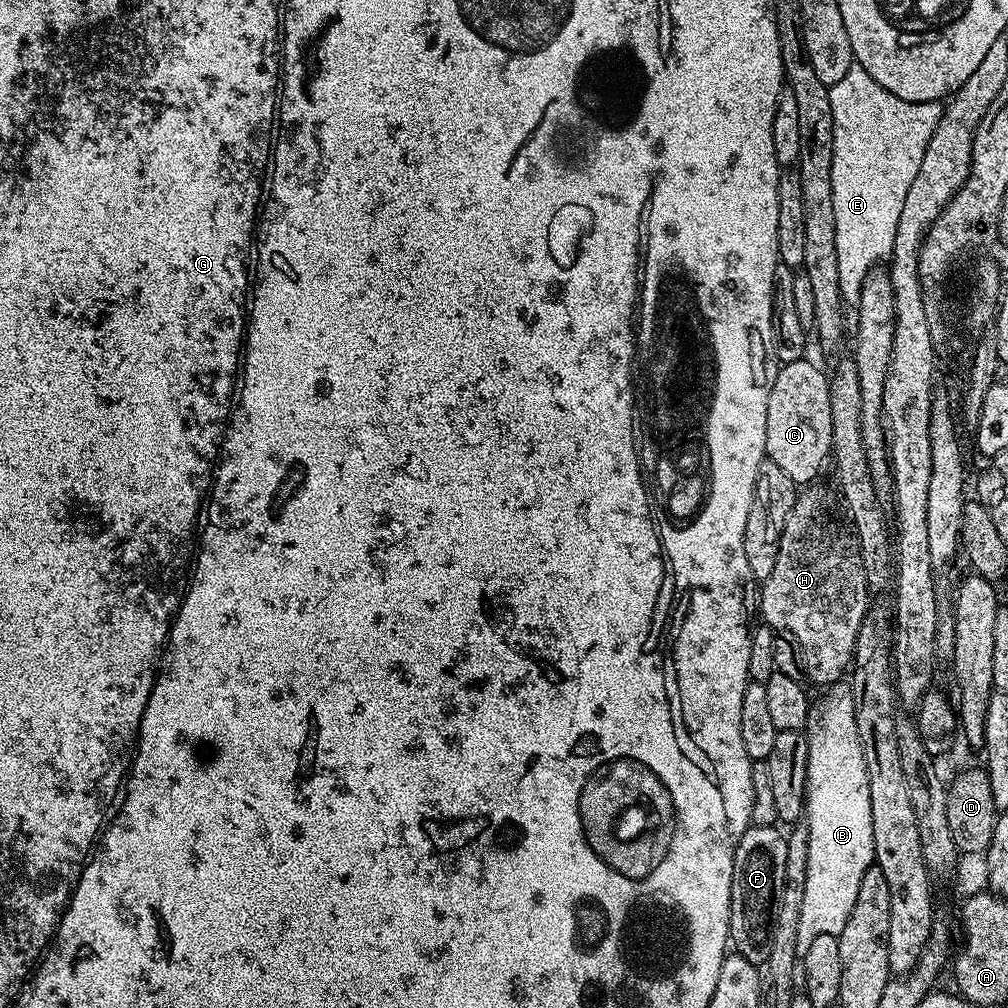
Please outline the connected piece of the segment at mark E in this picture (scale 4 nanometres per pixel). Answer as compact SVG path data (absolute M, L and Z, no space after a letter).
M853 66L846 70L846 74L838 82L834 82L828 89L830 94L830 114L834 122L832 131L832 165L830 166L830 190L834 194L834 250L838 250L838 286L840 287L840 297L843 303L848 306L855 305L860 299L860 291L866 282L868 275L877 267L879 260L887 261L892 255L894 246L894 234L898 230L898 218L902 218L902 205L906 202L906 193L910 191L910 185L914 182L918 170L922 166L922 158L926 154L926 146L930 146L930 138L934 130L940 124L940 119L944 113L944 104L941 101L934 102L906 102L890 90L878 86L870 74L859 66Z

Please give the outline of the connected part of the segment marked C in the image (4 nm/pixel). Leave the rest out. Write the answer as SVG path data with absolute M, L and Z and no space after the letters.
M805 358L803 360L795 360L789 364L780 364L777 367L772 377L772 389L770 390L770 398L766 402L766 450L765 457L774 462L774 466L778 466L797 484L797 486L808 486L813 483L812 480L824 468L824 460L829 459L832 451L832 427L830 426L830 390L828 389L828 376L816 364L811 364L811 359Z

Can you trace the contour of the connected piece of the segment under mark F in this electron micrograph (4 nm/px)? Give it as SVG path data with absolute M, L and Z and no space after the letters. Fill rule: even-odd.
M750 826L746 834L736 847L734 854L734 866L732 867L732 909L730 910L730 926L728 927L728 939L731 947L746 962L762 966L766 958L770 958L770 946L772 935L776 925L778 914L778 898L782 898L782 882L786 878L786 846L788 845L785 833L779 832L779 827L757 828Z

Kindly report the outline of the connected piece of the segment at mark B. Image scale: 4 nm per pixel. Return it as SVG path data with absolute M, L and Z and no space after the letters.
M848 682L831 685L828 692L820 700L820 705L813 707L810 712L810 723L806 728L808 738L808 790L806 793L806 823L808 825L808 857L806 858L806 898L802 902L802 914L798 918L798 946L797 953L810 950L810 942L818 938L818 934L839 936L850 918L850 910L854 910L854 902L858 902L858 886L862 882L862 874L873 867L874 854L874 826L870 818L870 778L866 774L866 757L862 754L862 738L858 738L858 722L854 722L854 698L852 685Z

